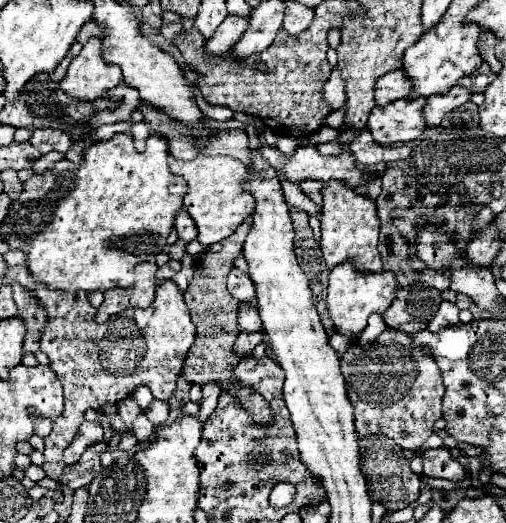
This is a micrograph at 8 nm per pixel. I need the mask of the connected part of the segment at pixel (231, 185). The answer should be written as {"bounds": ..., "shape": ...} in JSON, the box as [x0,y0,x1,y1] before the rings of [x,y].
{"bounds":[170,156,254,246],"shape":[[[196,156],[190,162],[172,160],[170,162],[170,172],[172,174],[180,174],[186,180],[186,184],[188,184],[188,192],[184,196],[184,210],[196,222],[198,242],[204,244],[204,246],[210,246],[210,244],[216,244],[216,242],[226,240],[254,212],[254,196],[252,194],[246,194],[244,192],[244,186],[242,186],[242,180],[246,176],[246,166],[240,160],[234,160],[230,156]]]}

